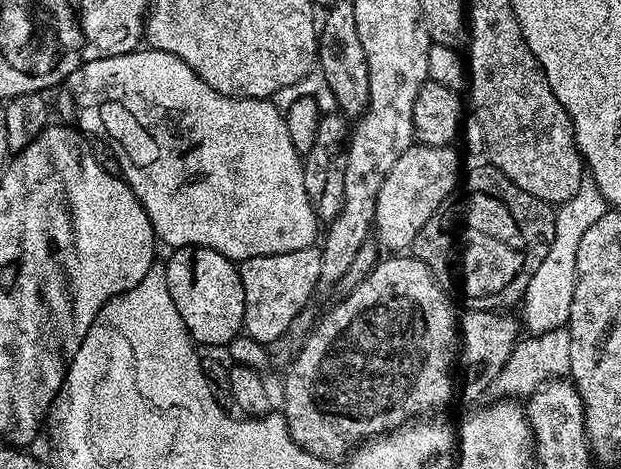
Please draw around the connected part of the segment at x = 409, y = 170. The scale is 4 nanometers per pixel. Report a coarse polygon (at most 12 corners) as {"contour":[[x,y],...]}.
{"contour":[[415,144],[377,193],[375,238],[408,251],[463,178],[452,145]]}

